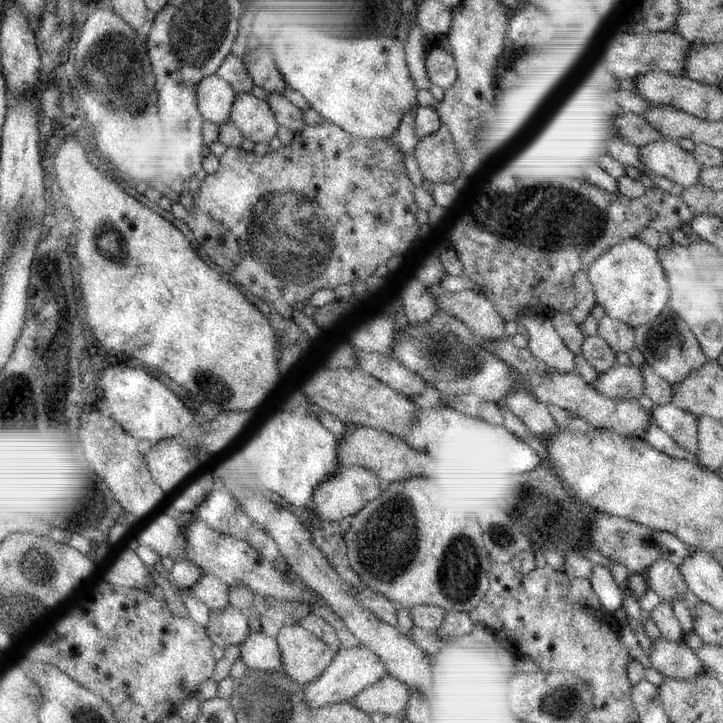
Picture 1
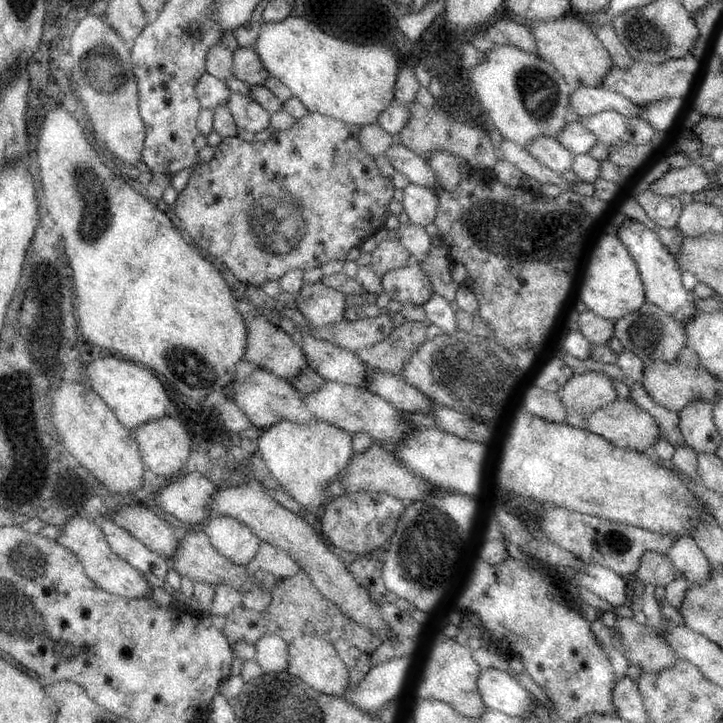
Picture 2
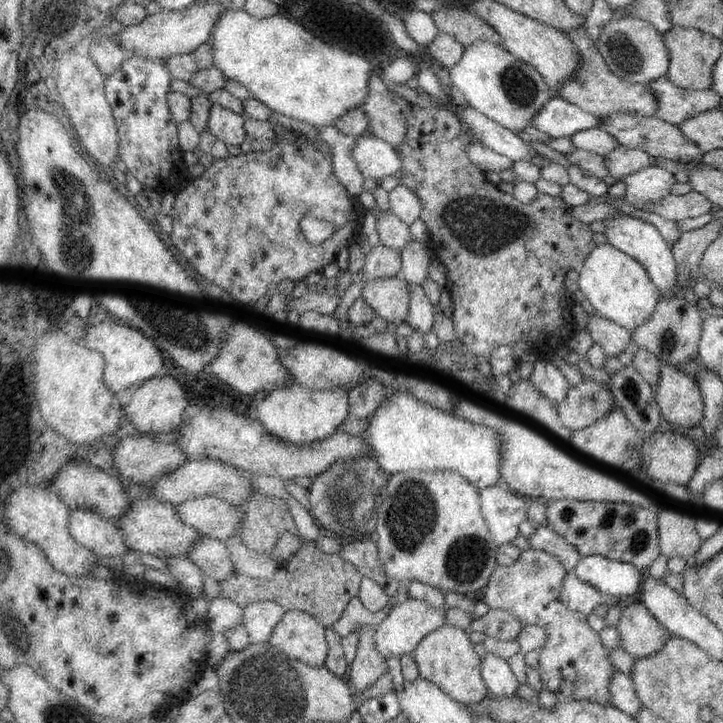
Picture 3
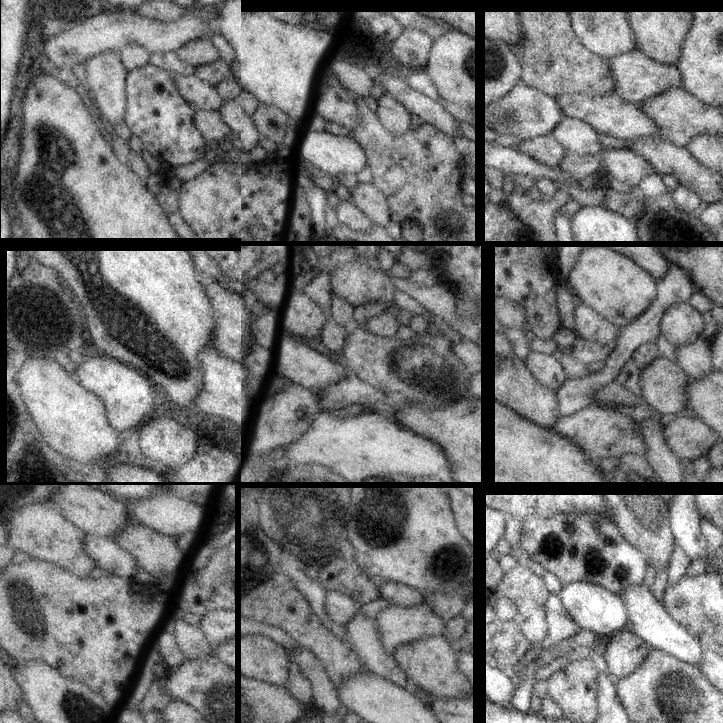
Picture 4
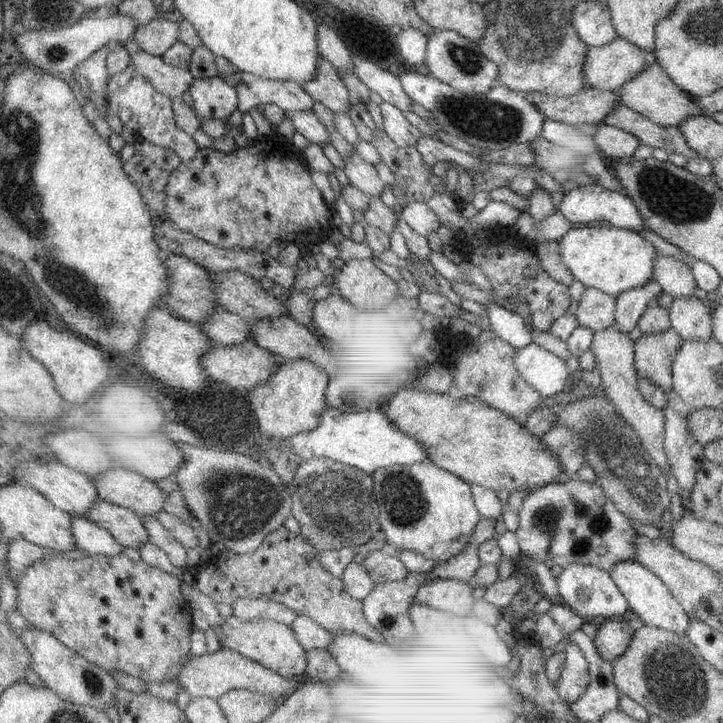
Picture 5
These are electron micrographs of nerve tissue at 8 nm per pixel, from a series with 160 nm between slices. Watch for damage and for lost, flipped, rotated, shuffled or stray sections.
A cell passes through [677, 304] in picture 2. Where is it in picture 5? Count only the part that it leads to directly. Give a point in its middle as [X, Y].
[586, 204]

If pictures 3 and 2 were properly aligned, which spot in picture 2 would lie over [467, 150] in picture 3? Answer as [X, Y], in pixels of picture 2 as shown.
[477, 150]

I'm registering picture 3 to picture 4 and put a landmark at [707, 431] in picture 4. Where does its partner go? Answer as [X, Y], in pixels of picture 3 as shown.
[706, 445]

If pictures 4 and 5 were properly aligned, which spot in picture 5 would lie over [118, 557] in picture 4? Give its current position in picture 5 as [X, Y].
[119, 540]

